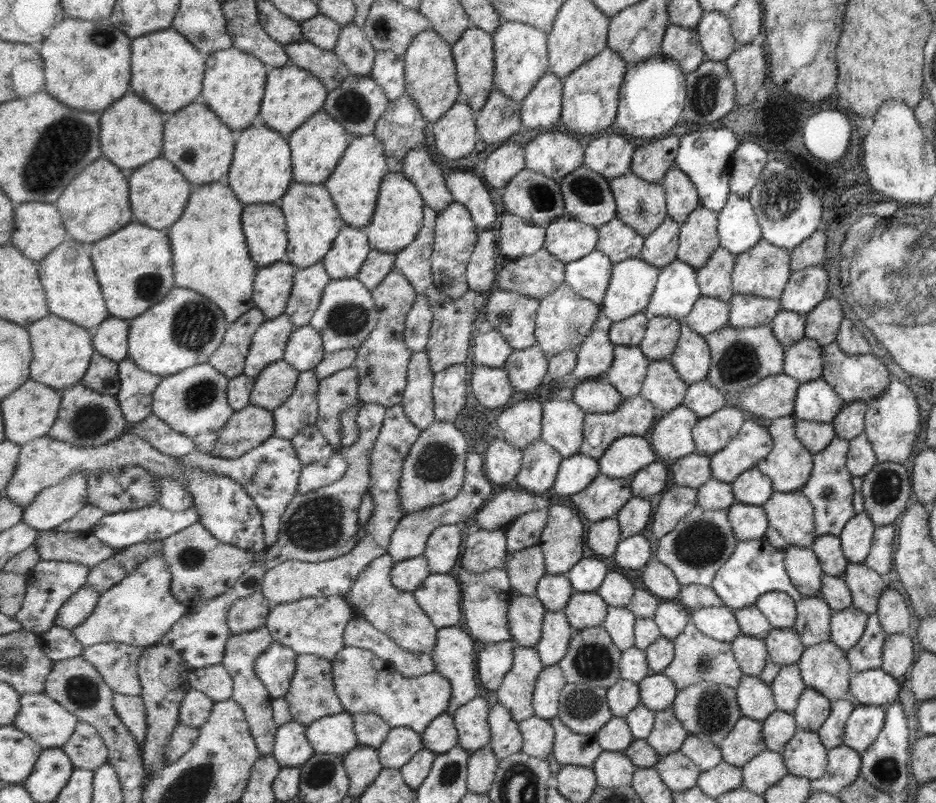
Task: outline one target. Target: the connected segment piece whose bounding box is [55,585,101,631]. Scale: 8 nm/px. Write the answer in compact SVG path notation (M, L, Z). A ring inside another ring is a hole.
M90 586L80 588L59 611L55 625L71 631L77 629L93 614L100 596L101 592Z

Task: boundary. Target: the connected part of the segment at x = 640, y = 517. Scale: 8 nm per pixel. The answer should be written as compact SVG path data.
M634 497L616 516L621 524L622 539L641 535L653 516L653 504L645 497Z

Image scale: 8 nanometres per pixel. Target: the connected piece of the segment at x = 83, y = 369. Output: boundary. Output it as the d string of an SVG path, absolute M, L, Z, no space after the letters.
M52 312L45 318L35 321L27 329L31 332L34 352L34 359L30 366L31 378L58 390L74 387L77 383L82 382L96 351L94 331Z

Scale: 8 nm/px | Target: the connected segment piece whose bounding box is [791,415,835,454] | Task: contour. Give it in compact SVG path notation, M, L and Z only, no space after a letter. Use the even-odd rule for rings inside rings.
M792 415L791 418L794 420L794 435L811 454L819 452L835 436L830 423L799 420Z

